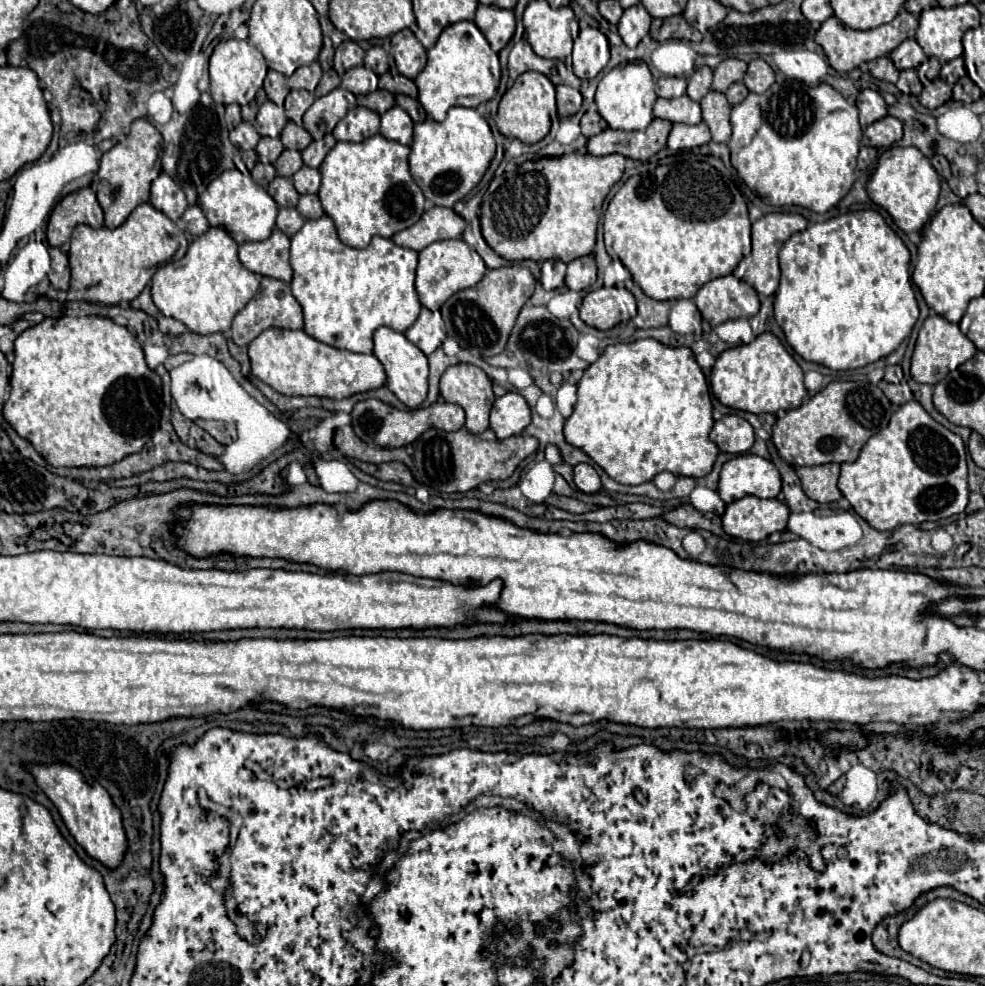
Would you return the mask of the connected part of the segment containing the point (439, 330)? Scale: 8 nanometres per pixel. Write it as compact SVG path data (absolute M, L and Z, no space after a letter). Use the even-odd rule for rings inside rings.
M423 308L417 322L411 326L411 336L409 330L405 332L405 336L423 352L423 354L433 354L441 342L447 338L445 332L445 324L439 312L431 312L429 308Z

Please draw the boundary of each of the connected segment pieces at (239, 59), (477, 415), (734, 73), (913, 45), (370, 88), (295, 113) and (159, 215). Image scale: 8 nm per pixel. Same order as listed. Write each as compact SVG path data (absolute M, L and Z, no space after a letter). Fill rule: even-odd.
M237 38L221 40L215 46L209 60L211 98L217 104L225 104L225 106L233 102L239 106L245 106L255 98L257 90L263 86L265 74L267 74L267 64L265 64L263 54L257 48L253 48L247 40L237 40Z
M449 366L441 376L441 396L447 402L459 404L465 410L465 428L469 432L481 434L489 428L489 412L495 402L495 394L493 382L479 366Z
M727 58L723 60L715 70L713 70L713 90L717 92L727 92L727 88L739 80L743 80L747 72L747 64L737 58Z
M907 38L905 42L901 42L891 54L889 58L893 60L897 70L907 70L907 68L919 68L919 64L923 60L927 60L925 52L921 50L921 46L917 44L917 40Z
M357 66L347 70L343 74L343 82L341 82L341 88L353 92L355 96L359 94L367 94L374 92L378 89L378 75L372 70L365 68L364 66Z
M293 90L285 99L284 107L289 120L302 125L303 115L315 101L315 95L306 90Z
M151 204L137 206L115 230L79 224L70 239L71 280L67 300L119 304L137 298L157 268L175 256L179 240L183 240L181 228Z

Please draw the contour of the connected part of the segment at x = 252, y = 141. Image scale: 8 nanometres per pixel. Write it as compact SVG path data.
M241 122L233 132L231 132L231 142L243 150L253 150L259 142L259 134L249 122Z

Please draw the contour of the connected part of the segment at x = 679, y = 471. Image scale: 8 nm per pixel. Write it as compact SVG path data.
M647 338L647 340L635 340L635 342L627 342L627 344L613 344L613 346L607 346L605 352L597 358L597 362L593 362L583 378L579 380L577 384L577 402L575 402L575 410L573 414L565 420L565 440L581 450L585 450L589 454L589 458L599 464L613 480L621 482L621 484L641 484L641 482L649 482L653 480L655 474L663 472L663 470L669 470L677 476L691 476L691 478L703 478L711 472L713 468L713 462L719 454L719 448L715 442L711 442L709 438L709 432L713 428L713 405L711 399L711 393L709 385L699 364L695 362L695 354L691 352L691 348L687 346L665 346L653 338Z

